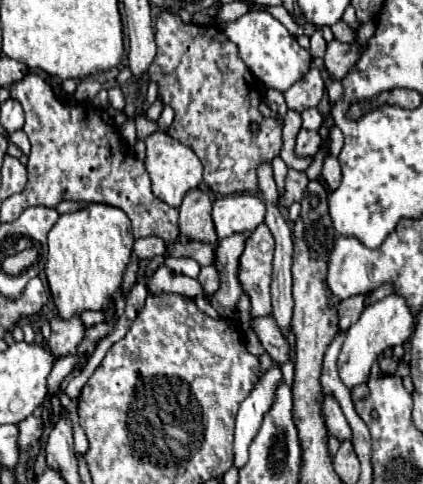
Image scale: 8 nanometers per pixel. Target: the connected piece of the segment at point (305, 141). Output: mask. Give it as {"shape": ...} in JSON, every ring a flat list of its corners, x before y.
{"shape":[[300,129,298,137,296,137,296,153,300,157,314,157,318,147,322,143,322,137,316,129]]}

